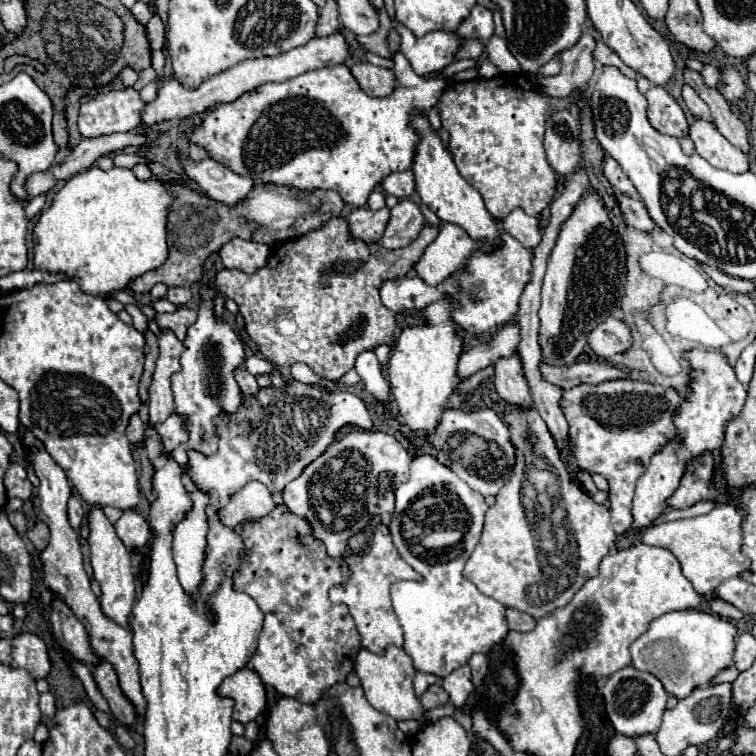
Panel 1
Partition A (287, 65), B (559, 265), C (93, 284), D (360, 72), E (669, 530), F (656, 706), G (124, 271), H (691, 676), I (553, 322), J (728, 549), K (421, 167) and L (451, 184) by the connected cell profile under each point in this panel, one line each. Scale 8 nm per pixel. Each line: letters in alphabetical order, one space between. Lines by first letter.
A
B I
C G
D
E J
F
H
K L

